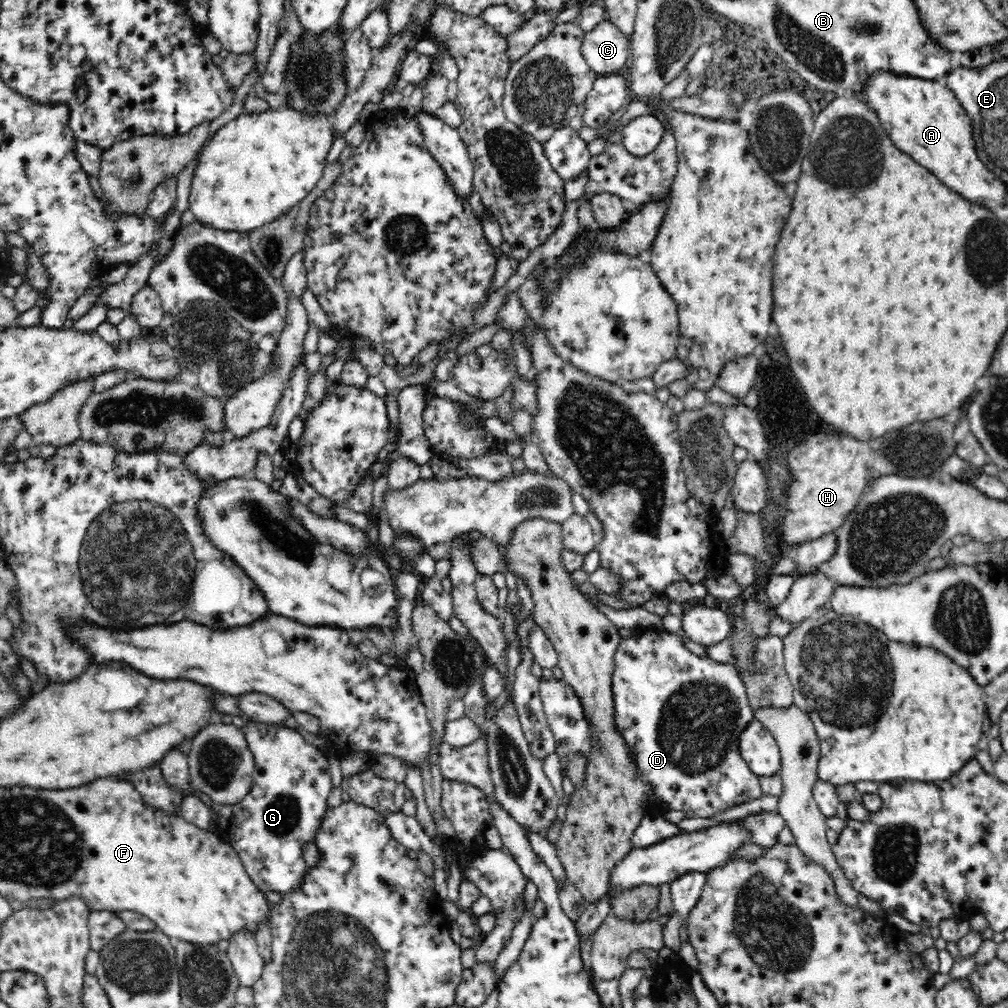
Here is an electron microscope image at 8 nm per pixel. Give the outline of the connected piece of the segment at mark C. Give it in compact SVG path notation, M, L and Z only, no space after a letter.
M604 20L584 34L582 55L597 76L626 73L631 57L630 41L617 26Z

